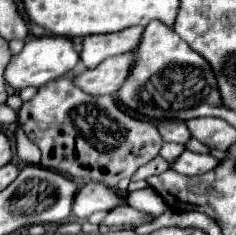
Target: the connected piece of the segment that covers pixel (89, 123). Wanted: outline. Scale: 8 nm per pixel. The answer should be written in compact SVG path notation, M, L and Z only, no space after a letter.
M65 77L39 87L37 95L31 101L23 103L17 115L19 115L19 125L25 131L25 135L41 149L41 167L57 171L65 177L69 175L69 179L77 183L99 181L115 189L121 179L131 177L141 165L157 157L163 143L157 127L151 121L135 119L127 115L125 111L121 111L113 95L101 95L101 97L89 95L81 91L79 87L75 87Z

